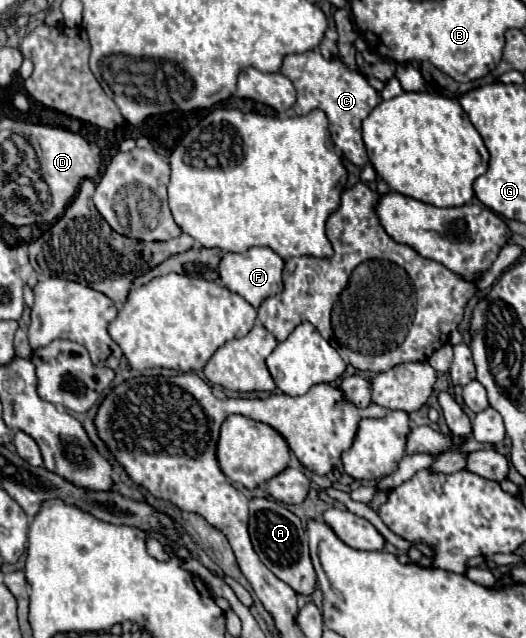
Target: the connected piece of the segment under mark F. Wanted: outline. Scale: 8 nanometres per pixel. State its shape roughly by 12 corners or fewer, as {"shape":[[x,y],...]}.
{"shape":[[270,248],[224,254],[220,282],[254,308],[282,290]]}

